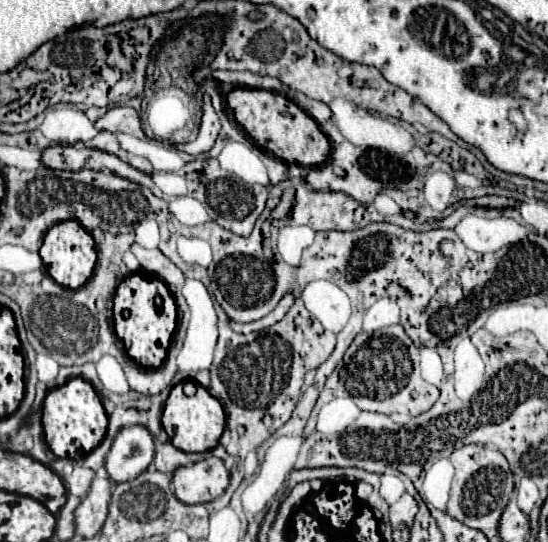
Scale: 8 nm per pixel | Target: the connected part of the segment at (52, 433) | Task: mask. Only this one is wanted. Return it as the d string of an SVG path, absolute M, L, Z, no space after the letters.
M71 378L59 388L49 390L47 398L43 400L43 432L49 450L57 458L71 458L79 460L87 456L93 448L97 448L107 430L107 414L105 408L93 390L91 382L83 378Z

